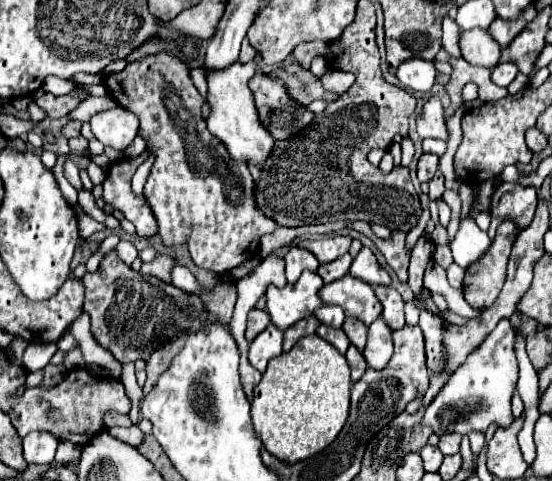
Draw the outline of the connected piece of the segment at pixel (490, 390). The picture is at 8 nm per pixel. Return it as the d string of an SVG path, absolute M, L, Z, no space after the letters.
M504 319L496 325L496 329L468 355L468 359L458 367L448 383L440 389L440 393L434 397L434 401L426 407L424 413L424 425L430 425L436 435L444 435L444 425L442 425L442 413L446 407L454 407L456 411L462 411L462 407L474 407L472 413L466 413L460 421L448 423L446 431L448 433L458 433L458 435L468 435L470 431L480 431L484 433L490 425L498 427L508 427L514 417L510 411L510 399L516 389L518 381L518 359L514 351L516 343L516 331L510 325L510 319Z

